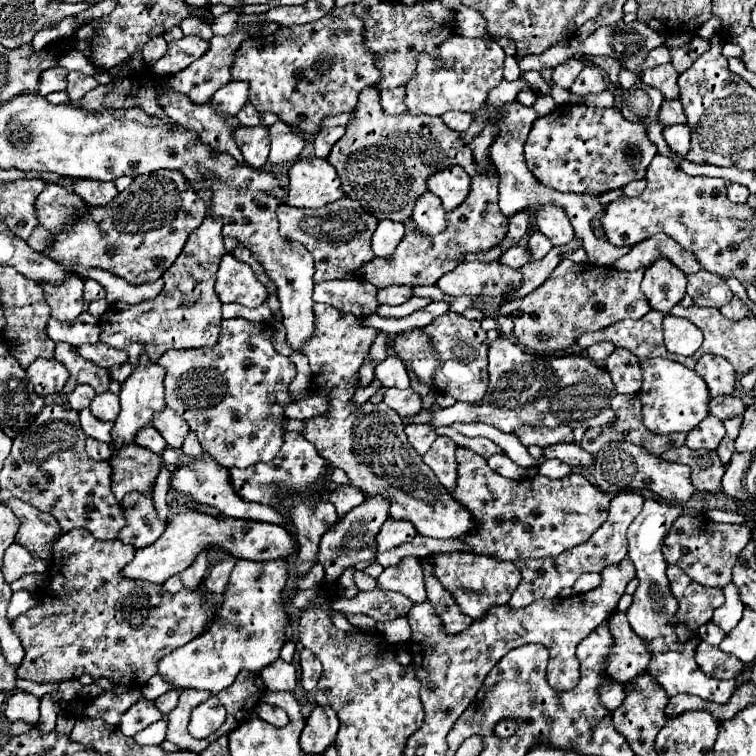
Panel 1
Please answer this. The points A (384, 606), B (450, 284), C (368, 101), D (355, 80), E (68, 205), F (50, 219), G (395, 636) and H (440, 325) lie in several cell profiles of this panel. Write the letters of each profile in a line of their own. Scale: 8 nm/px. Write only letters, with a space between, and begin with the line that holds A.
A
B
C
D
E F
G
H

